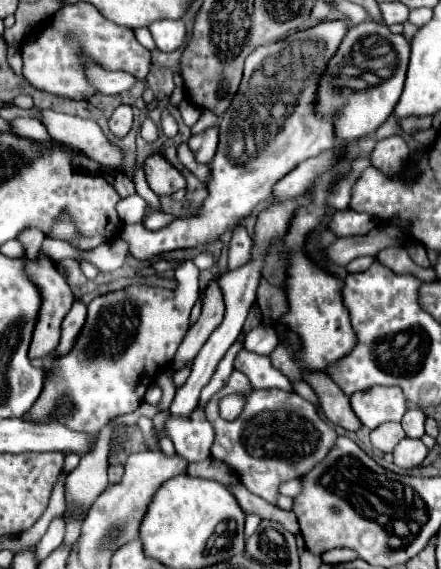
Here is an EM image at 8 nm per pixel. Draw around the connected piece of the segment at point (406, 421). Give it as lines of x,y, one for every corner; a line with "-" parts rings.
408,409
402,417
402,429
406,431
406,437
418,439
424,435
424,413
420,409

